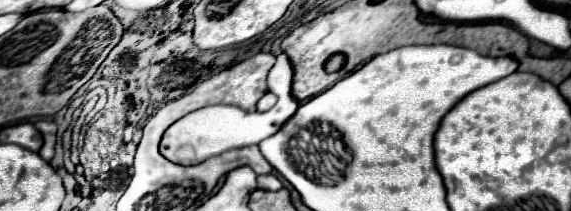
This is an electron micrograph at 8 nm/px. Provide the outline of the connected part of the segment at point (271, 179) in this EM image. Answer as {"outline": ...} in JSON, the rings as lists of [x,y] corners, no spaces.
{"outline":[[[267,174],[265,178],[263,176],[259,178],[259,188],[263,188],[263,190],[279,190],[279,188],[283,188],[283,182],[275,174]]]}

